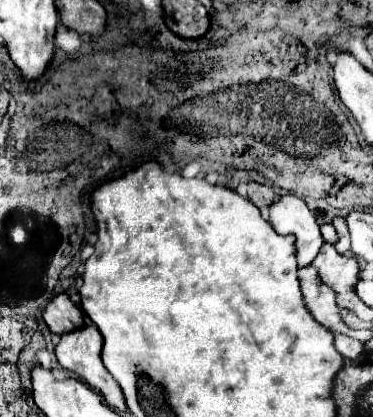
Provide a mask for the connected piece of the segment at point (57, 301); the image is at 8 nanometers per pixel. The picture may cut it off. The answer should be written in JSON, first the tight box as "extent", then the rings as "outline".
{"extent":[44,293,84,333],"outline":[[[66,293],[56,295],[44,309],[44,321],[50,327],[52,333],[66,333],[66,331],[74,331],[74,327],[82,327],[84,325],[84,317],[82,311],[76,303],[72,303],[72,299]]]}

